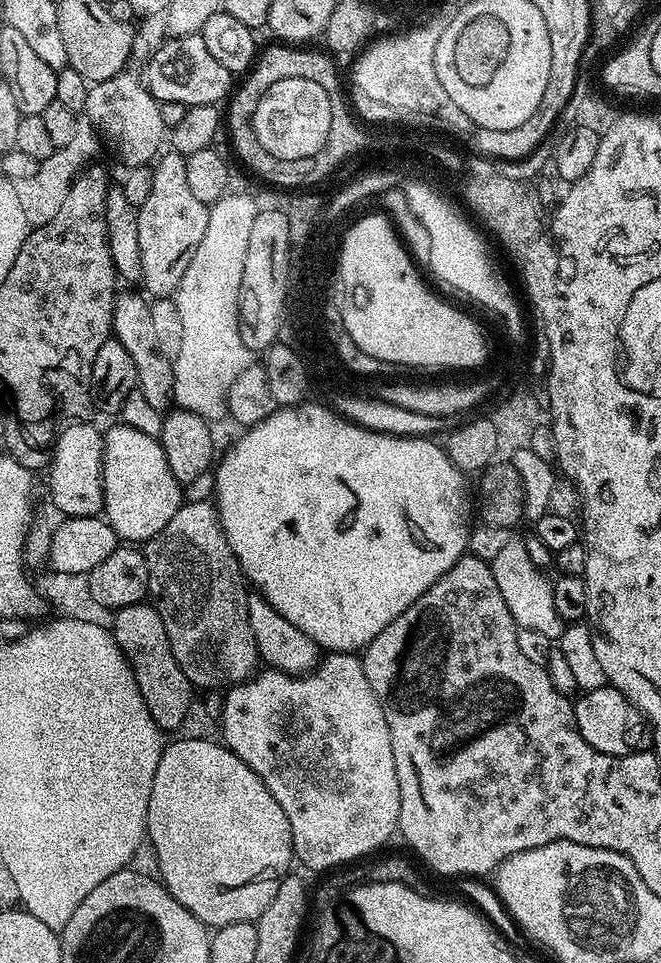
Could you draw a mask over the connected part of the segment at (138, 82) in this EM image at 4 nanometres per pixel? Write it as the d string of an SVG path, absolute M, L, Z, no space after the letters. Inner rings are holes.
M125 70L106 82L93 84L86 96L85 113L93 124L97 137L112 150L124 168L145 167L159 153L162 138L166 129L162 122L159 101L148 92L143 79Z

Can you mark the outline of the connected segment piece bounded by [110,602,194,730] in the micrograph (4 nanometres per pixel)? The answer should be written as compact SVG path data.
M141 602L117 608L113 616L116 617L110 623L110 631L128 660L128 665L134 670L134 678L138 682L138 690L142 690L142 702L146 702L150 718L154 718L162 730L181 729L194 708L194 685L188 681L186 674L182 674L174 658L174 650L170 650L170 638L166 638L166 626L162 626L158 610L151 603Z

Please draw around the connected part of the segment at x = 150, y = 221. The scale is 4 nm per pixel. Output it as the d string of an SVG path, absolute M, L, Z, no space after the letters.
M171 150L165 152L155 161L150 194L146 202L139 205L137 214L141 250L140 280L148 287L149 297L171 297L175 293L190 266L193 250L198 242L202 242L202 234L206 234L208 221L209 205L198 202L186 182L185 157Z

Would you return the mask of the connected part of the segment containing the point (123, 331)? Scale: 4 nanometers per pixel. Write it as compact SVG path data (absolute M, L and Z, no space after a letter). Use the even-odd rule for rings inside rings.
M121 291L112 304L112 336L122 346L126 346L126 354L134 358L134 366L138 377L138 391L146 394L150 406L163 413L173 403L172 387L176 379L172 373L172 360L156 352L156 320L152 317L152 308L143 295L136 292Z

